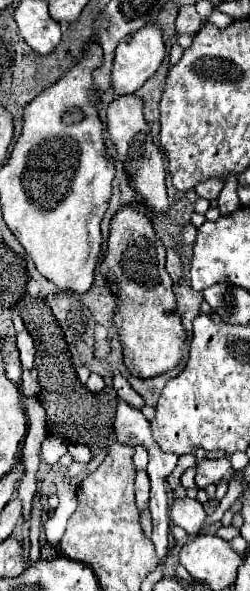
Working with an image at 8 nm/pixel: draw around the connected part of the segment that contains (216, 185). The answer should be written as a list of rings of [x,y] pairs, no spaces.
[[[208,180],[208,182],[202,182],[196,186],[196,194],[208,202],[212,200],[218,200],[218,194],[222,190],[222,180]]]

